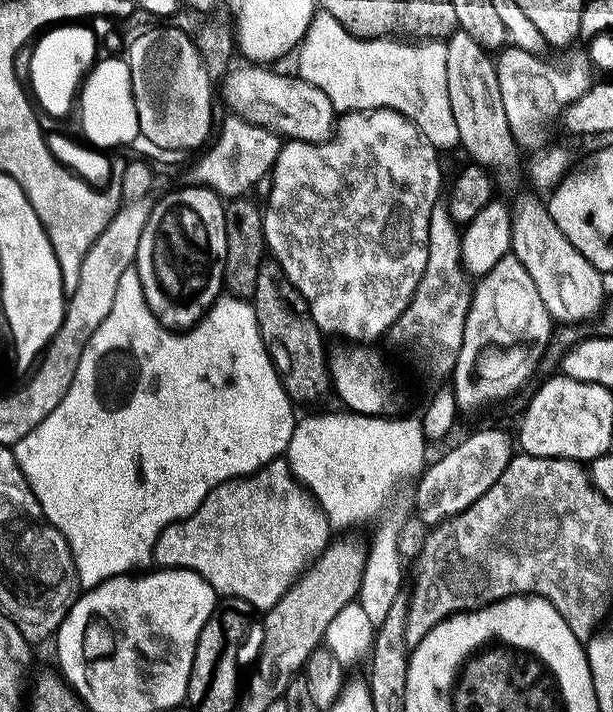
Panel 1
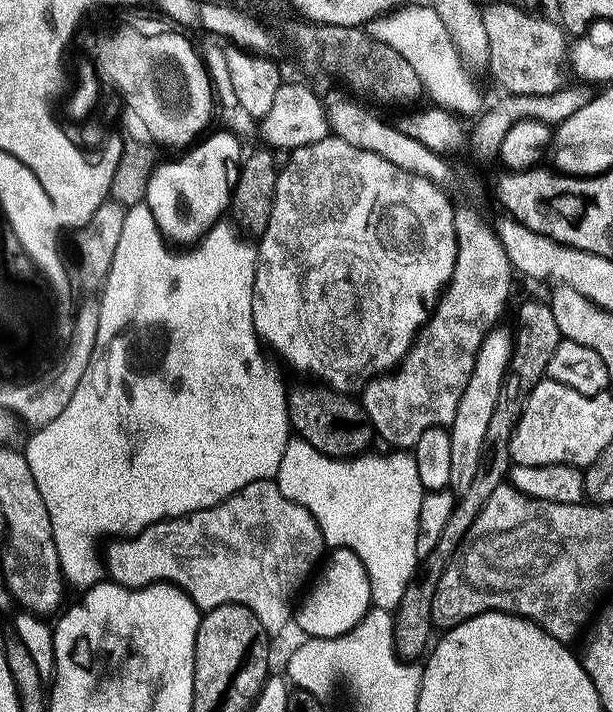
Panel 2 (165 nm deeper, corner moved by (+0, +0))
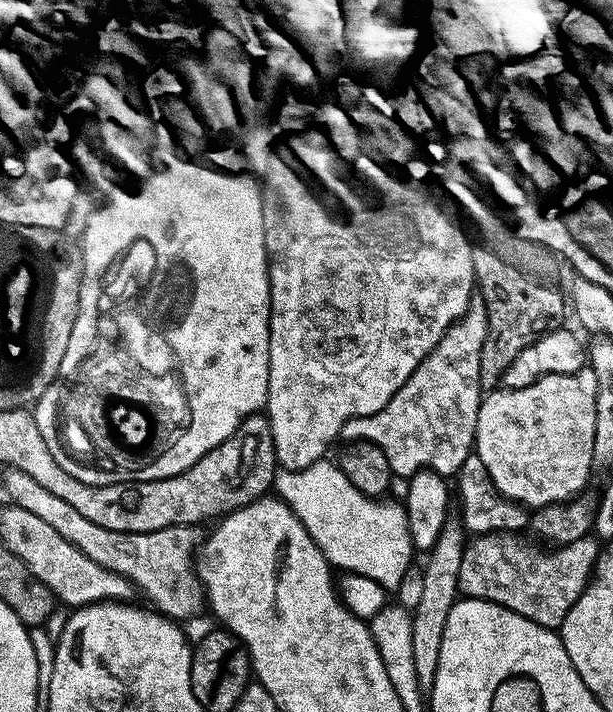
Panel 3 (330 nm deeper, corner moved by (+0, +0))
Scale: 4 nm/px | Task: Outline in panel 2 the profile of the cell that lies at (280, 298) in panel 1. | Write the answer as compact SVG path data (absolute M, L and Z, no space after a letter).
M333 388L291 389L288 398L290 423L305 444L314 446L323 456L356 458L367 453L374 440L374 429L367 419L359 399L336 392Z

